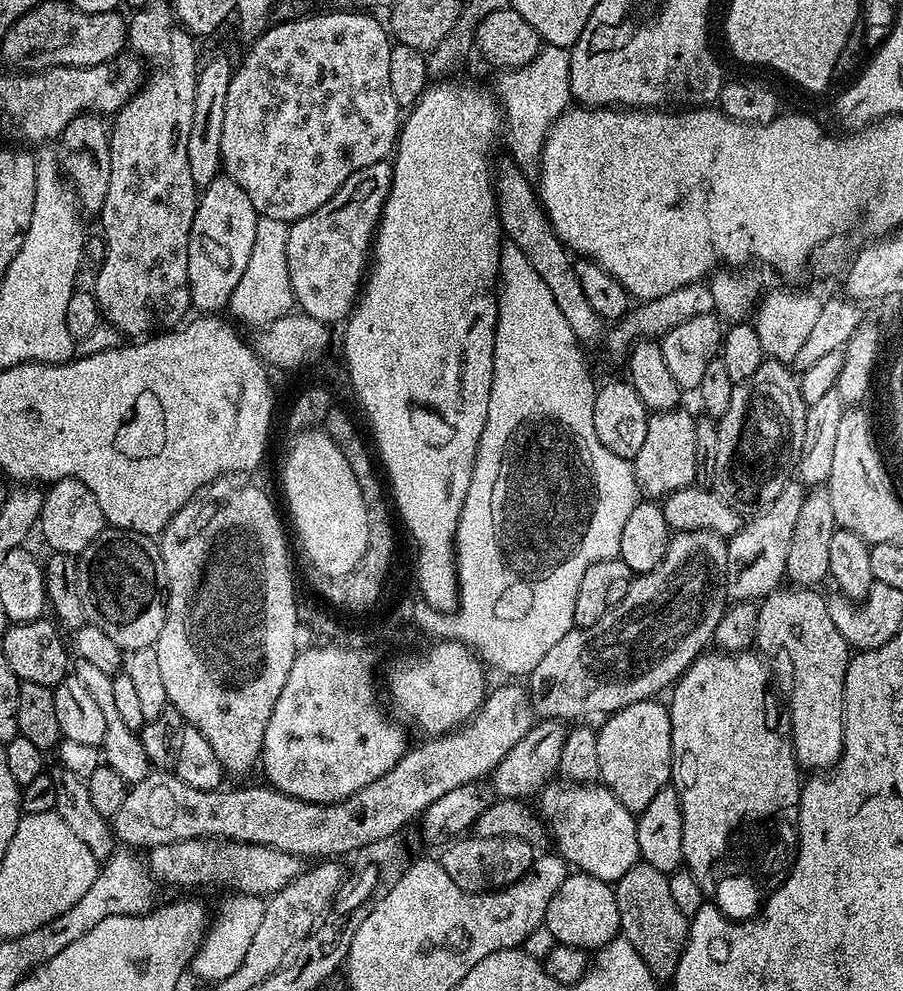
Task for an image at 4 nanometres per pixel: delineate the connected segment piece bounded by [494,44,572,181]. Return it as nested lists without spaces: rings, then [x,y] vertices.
[[[553,44],[541,47],[540,52],[532,59],[529,64],[521,68],[514,68],[511,70],[504,70],[499,73],[500,76],[496,80],[496,88],[494,87],[495,95],[498,97],[498,103],[502,109],[502,124],[506,129],[506,136],[508,132],[508,152],[507,155],[516,161],[517,166],[522,170],[522,174],[526,174],[526,178],[530,181],[535,181],[540,174],[540,155],[544,149],[544,143],[548,137],[548,131],[552,129],[552,123],[556,121],[560,115],[569,107],[572,100],[572,91],[570,90],[570,58],[568,57],[569,49],[559,48]]]

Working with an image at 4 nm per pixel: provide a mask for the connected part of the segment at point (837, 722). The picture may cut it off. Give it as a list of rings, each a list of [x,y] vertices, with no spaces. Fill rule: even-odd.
[[[781,586],[758,604],[762,644],[764,640],[768,648],[784,648],[792,663],[790,737],[796,762],[804,770],[831,769],[844,753],[844,683],[850,645],[838,634],[827,599],[816,592],[815,587]]]

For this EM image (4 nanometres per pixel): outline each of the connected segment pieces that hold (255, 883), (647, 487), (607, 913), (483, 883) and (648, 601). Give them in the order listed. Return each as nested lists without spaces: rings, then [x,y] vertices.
[[[201,838],[179,840],[147,849],[149,872],[161,883],[182,886],[224,884],[241,895],[271,898],[281,892],[302,871],[302,860],[282,850],[257,844],[243,844],[237,840]]]
[[[677,406],[670,412],[652,412],[646,426],[642,450],[638,450],[632,464],[636,487],[648,498],[663,498],[671,492],[690,488],[696,484],[696,421],[695,415],[683,412]]]
[[[573,871],[566,878],[566,882],[558,886],[558,894],[550,898],[543,927],[548,928],[550,934],[554,934],[558,944],[578,946],[585,950],[603,948],[605,944],[621,935],[615,887],[607,880],[589,876],[587,872]]]
[[[468,834],[463,838],[453,839],[441,852],[444,852],[438,856],[441,866],[446,874],[450,874],[454,886],[464,892],[495,892],[506,888],[528,874],[534,859],[533,845],[513,836],[482,838]]]
[[[690,530],[689,532],[675,533],[668,541],[668,549],[662,558],[662,562],[658,566],[654,566],[654,570],[639,573],[633,579],[632,585],[626,590],[622,602],[618,602],[602,618],[598,618],[598,622],[594,622],[594,626],[590,626],[589,628],[573,627],[572,631],[567,632],[561,640],[554,642],[554,646],[550,646],[550,650],[546,650],[542,662],[538,662],[538,666],[534,666],[534,670],[526,680],[526,687],[532,698],[533,712],[540,718],[576,722],[579,721],[576,720],[579,716],[596,716],[599,712],[611,714],[639,700],[651,700],[659,697],[661,695],[659,692],[664,687],[667,689],[669,686],[675,685],[676,681],[680,679],[680,675],[691,666],[693,660],[709,647],[714,630],[722,618],[726,601],[728,600],[728,595],[726,594],[727,561],[728,540],[725,537],[714,534],[713,532],[707,532],[706,530]]]

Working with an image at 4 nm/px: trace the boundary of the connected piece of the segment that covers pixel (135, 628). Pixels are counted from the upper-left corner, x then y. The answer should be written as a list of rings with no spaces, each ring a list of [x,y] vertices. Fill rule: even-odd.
[[[105,527],[82,553],[86,596],[99,624],[121,650],[151,648],[162,634],[168,613],[168,579],[160,545],[153,537],[128,528]]]

